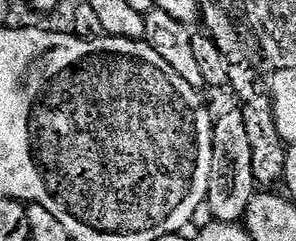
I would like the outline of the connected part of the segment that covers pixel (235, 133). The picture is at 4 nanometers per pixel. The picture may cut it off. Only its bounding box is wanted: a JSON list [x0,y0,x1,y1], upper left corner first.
[204,106,258,224]

